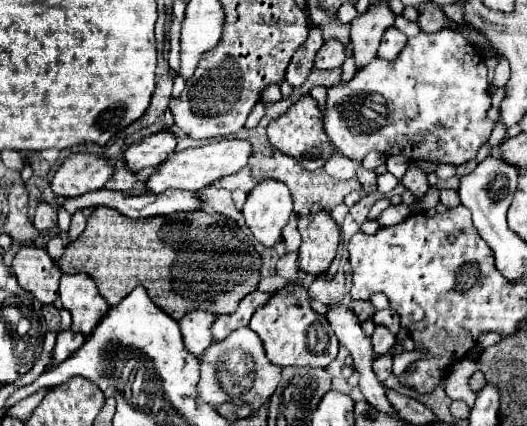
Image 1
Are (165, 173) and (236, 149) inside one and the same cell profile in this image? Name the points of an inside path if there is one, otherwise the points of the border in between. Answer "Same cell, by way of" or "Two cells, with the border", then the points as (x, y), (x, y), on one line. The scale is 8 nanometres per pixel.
Same cell, by way of (178, 168)

